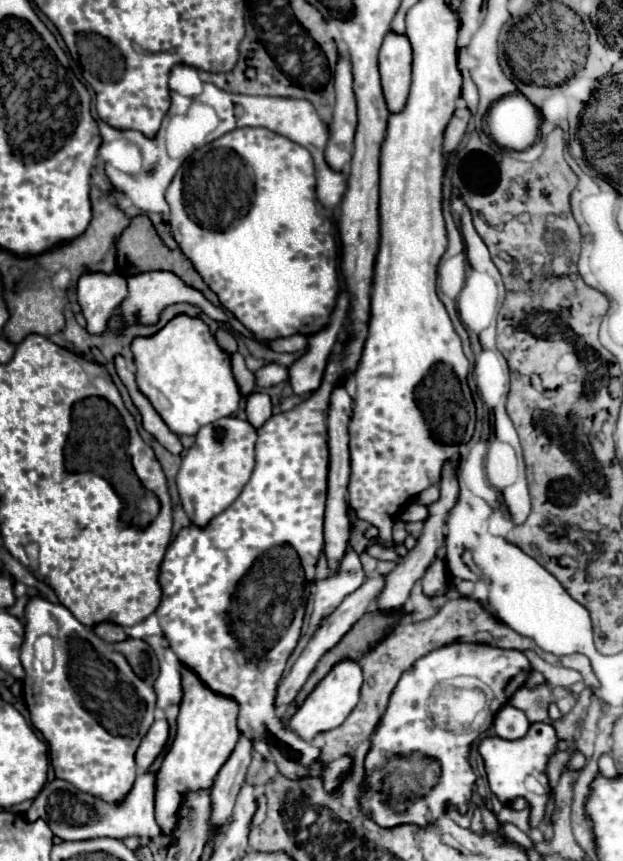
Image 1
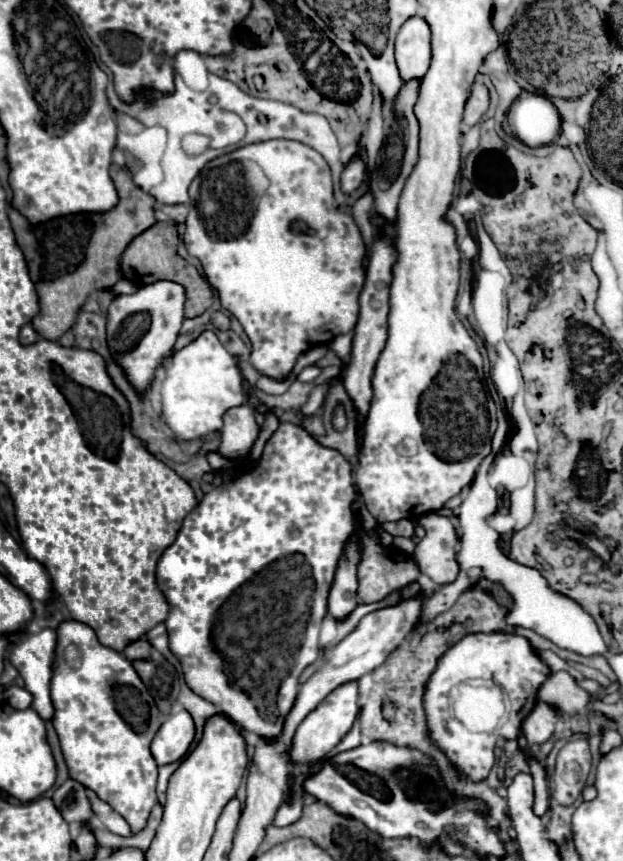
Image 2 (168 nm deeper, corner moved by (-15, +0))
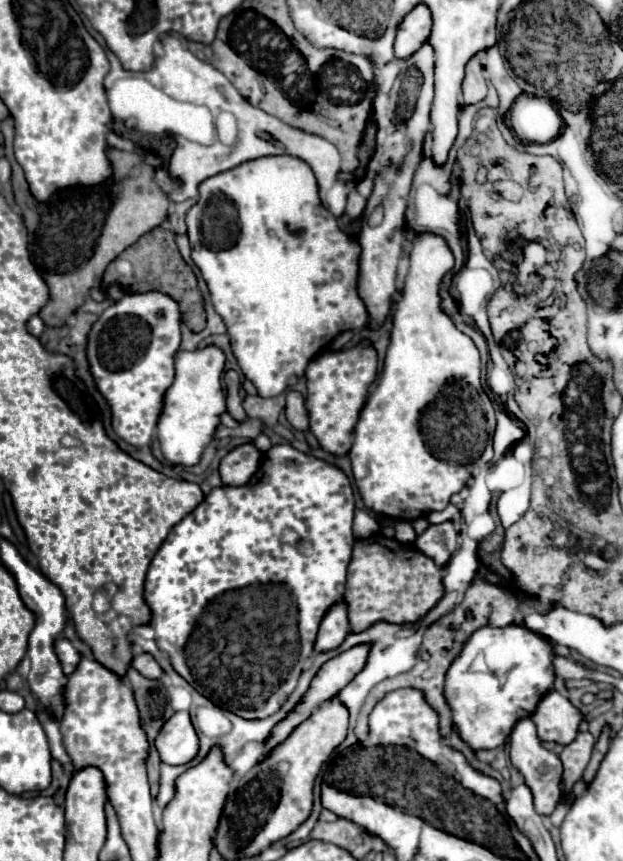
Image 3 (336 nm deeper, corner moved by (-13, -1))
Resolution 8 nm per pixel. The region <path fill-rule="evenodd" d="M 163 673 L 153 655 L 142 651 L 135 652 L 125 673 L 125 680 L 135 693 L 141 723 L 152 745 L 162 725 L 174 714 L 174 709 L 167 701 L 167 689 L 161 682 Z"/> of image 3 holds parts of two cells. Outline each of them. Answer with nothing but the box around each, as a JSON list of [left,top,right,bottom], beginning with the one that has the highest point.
[[130,651,164,680],[125,666,174,745]]

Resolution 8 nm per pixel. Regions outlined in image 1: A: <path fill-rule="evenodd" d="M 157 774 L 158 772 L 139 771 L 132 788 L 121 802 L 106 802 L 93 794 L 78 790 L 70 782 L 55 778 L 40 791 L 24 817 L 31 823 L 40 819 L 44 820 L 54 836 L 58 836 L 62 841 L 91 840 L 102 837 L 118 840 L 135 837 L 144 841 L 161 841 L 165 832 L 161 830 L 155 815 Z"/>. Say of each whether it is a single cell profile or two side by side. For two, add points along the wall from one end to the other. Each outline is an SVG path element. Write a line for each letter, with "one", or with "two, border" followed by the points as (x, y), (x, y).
A: one

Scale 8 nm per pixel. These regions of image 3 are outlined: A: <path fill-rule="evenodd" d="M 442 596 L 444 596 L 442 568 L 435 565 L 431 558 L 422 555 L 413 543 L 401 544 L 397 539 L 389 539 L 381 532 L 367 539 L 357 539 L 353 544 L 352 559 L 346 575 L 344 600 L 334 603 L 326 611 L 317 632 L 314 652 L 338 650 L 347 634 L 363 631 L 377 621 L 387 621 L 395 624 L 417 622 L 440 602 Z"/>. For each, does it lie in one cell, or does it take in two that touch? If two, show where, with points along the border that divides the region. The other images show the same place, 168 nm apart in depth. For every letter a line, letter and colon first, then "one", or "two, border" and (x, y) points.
A: two, border (344, 599), (347, 606), (350, 631)

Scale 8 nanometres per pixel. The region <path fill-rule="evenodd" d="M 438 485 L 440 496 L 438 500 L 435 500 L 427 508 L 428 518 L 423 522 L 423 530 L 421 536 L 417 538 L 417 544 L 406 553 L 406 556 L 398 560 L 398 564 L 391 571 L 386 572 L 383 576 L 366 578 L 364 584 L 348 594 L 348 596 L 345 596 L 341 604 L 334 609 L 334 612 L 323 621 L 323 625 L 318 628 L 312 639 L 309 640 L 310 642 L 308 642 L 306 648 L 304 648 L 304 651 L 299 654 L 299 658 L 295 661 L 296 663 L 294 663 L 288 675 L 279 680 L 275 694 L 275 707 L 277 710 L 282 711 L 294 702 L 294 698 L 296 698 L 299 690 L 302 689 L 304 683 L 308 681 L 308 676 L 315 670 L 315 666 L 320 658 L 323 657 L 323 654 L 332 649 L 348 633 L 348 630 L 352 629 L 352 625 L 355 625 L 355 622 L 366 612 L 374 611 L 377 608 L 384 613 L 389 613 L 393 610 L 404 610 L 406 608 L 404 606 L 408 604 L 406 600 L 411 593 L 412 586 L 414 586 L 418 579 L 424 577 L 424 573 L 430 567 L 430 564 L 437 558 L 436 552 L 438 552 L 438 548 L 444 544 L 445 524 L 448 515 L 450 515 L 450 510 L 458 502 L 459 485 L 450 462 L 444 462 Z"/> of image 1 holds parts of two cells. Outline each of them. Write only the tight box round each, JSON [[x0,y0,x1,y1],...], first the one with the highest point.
[[376,462,459,613],[275,574,386,711]]

